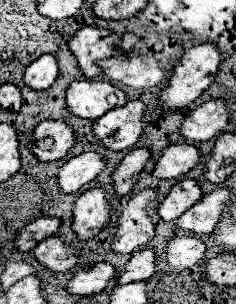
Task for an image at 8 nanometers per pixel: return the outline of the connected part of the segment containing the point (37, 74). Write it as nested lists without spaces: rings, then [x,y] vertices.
[[[41,55],[37,61],[33,61],[27,69],[25,69],[25,83],[35,89],[47,89],[55,83],[55,79],[59,77],[59,65],[57,65],[57,57],[55,55]]]

